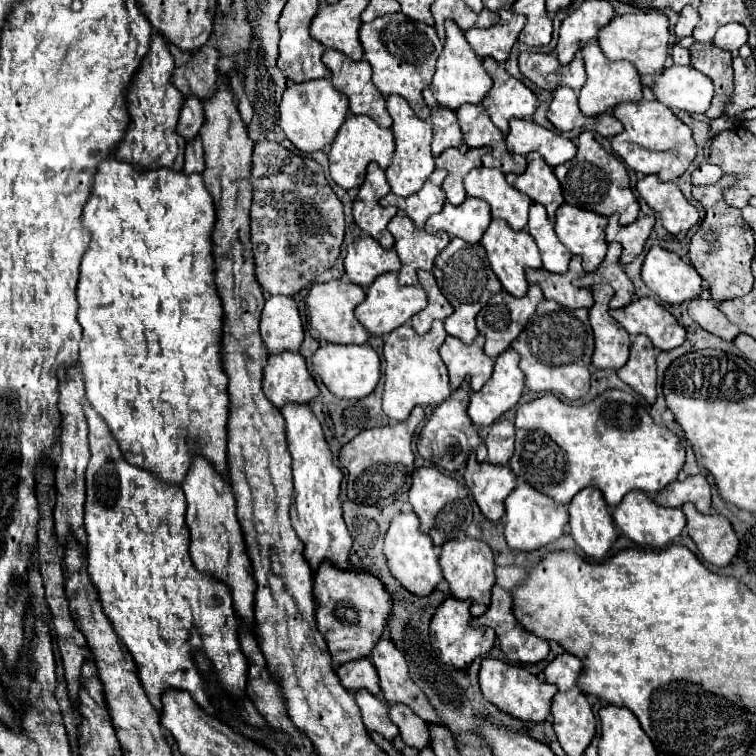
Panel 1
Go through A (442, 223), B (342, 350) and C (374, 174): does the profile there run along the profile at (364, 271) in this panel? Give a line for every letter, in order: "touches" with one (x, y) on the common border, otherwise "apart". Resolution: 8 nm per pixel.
A: apart
B: apart
C: touches (377, 241)

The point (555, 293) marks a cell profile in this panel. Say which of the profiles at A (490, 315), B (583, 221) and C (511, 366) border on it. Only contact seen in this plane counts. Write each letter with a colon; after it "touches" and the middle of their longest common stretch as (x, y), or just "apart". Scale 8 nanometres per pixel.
A: touches (539, 287)
B: touches (582, 261)
C: apart

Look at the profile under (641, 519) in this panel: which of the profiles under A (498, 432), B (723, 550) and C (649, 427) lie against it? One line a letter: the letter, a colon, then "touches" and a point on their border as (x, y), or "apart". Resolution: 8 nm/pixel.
A: apart
B: touches (685, 518)
C: touches (628, 493)

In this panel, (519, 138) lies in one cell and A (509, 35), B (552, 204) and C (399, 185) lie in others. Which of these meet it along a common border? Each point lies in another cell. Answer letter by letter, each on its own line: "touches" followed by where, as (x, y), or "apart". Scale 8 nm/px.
A: apart
B: touches (541, 157)
C: apart

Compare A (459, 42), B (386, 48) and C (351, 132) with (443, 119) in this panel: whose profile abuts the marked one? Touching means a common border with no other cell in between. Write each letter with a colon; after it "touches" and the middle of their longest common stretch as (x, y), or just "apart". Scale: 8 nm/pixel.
A: touches (437, 101)
B: touches (425, 102)
C: apart

